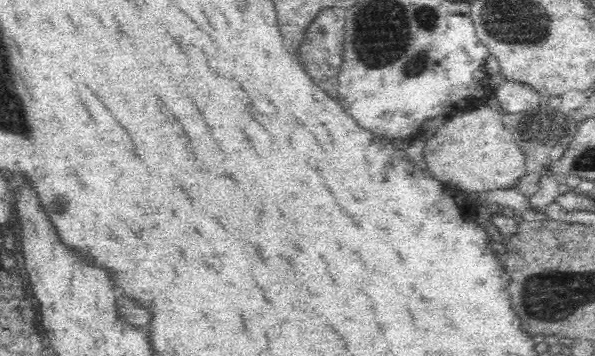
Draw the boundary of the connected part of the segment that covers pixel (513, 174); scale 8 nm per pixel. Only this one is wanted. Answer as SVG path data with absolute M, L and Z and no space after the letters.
M488 104L476 109L454 112L428 139L422 154L433 178L470 195L491 190L515 189L517 181L527 173L526 153L514 141L511 130L503 122L502 113Z

